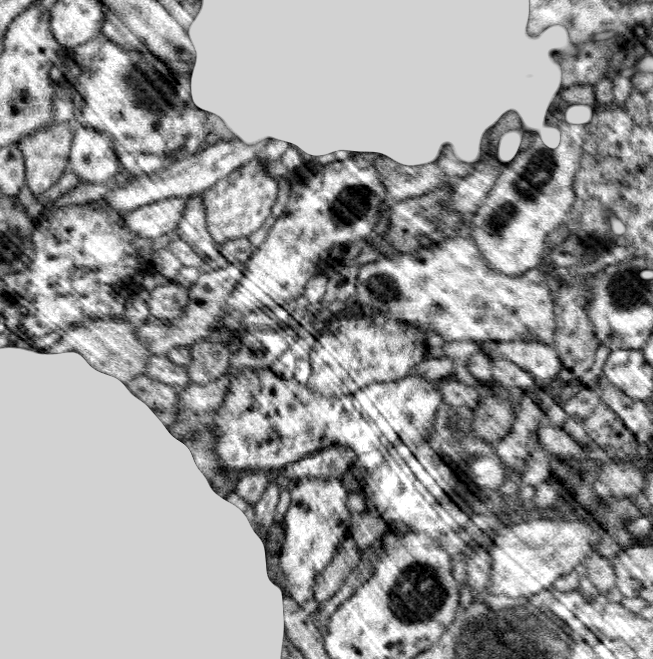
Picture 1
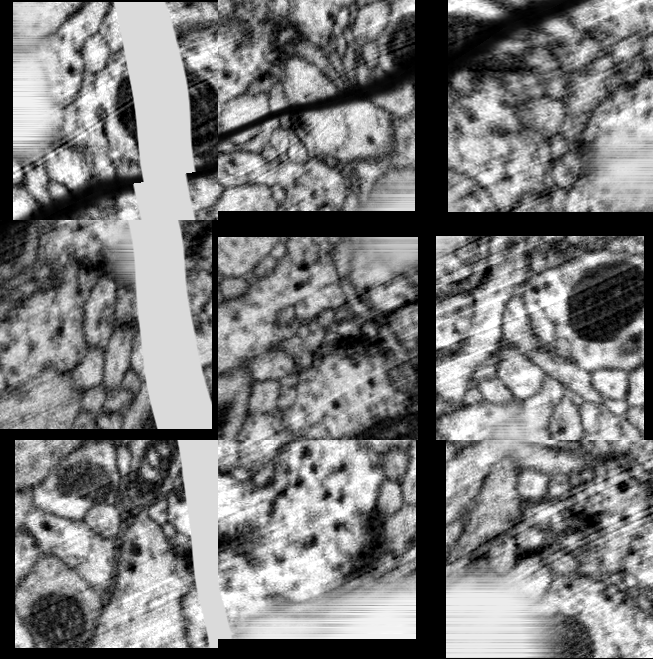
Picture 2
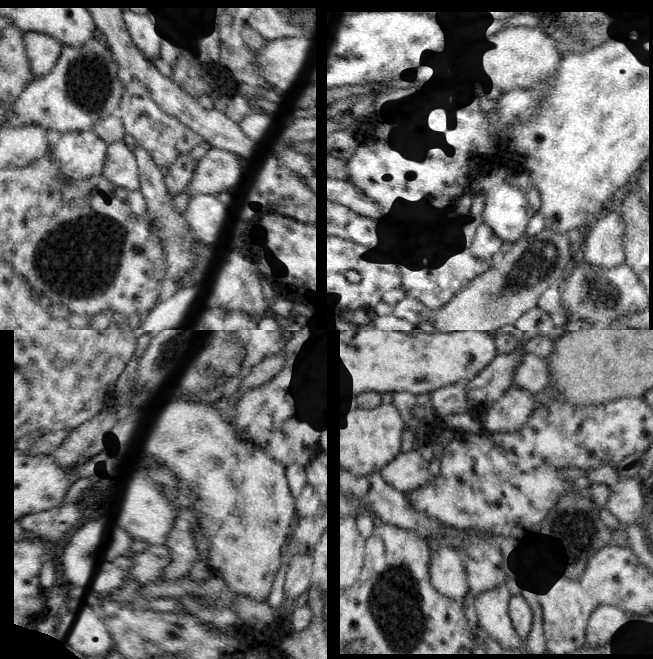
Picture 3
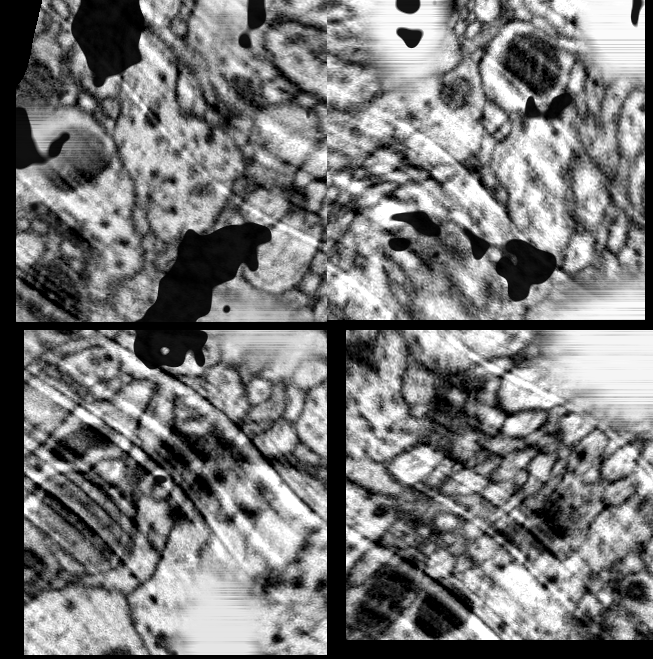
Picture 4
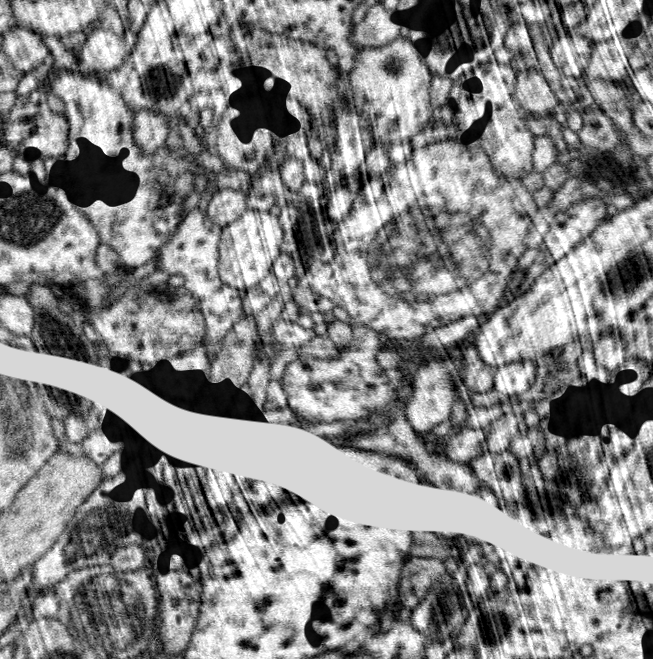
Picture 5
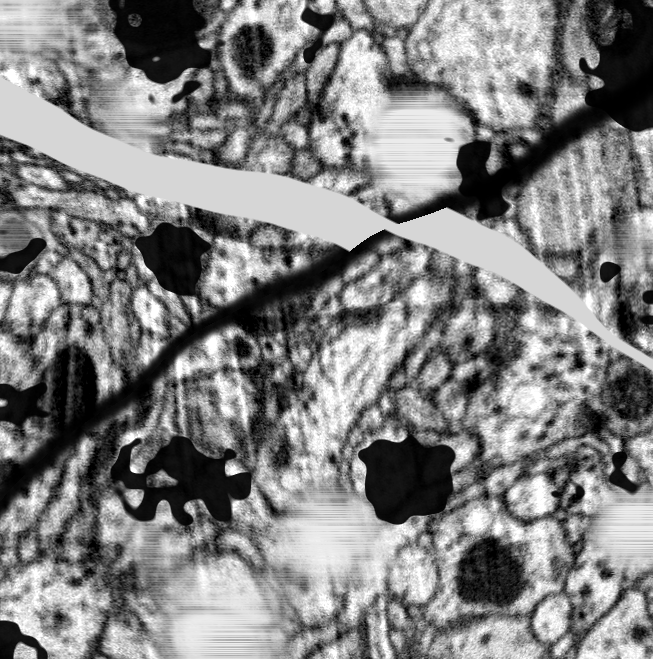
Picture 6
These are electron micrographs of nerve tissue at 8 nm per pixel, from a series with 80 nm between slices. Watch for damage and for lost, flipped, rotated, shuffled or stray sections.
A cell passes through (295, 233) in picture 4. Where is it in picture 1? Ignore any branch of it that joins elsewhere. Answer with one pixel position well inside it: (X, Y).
(236, 206)

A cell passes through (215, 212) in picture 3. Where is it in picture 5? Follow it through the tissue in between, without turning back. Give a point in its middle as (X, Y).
(517, 377)

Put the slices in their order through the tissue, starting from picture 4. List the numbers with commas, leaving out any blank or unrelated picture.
4, 5, 2, 3, 6, 1

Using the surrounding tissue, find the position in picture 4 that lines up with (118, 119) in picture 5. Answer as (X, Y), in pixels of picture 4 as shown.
(161, 74)

